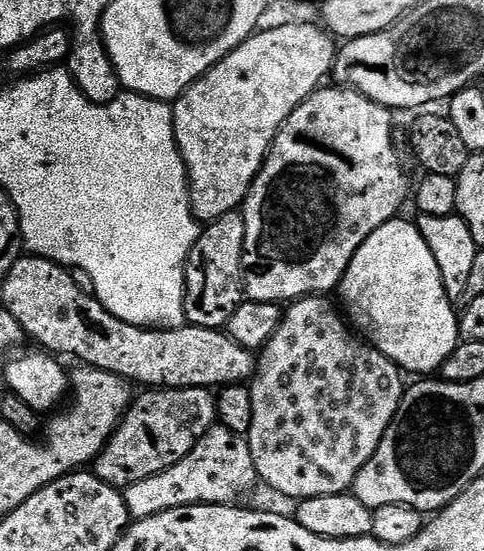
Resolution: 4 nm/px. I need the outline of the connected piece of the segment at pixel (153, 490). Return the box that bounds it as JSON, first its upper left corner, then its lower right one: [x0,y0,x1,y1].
[123,426,258,520]

